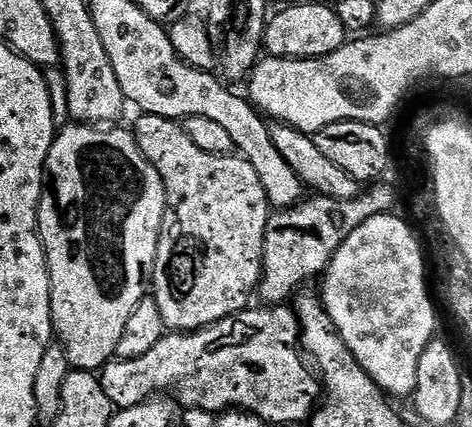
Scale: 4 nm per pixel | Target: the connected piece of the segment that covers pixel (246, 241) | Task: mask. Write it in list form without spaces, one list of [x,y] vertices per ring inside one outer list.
[[[142,114],[139,119],[139,122],[132,126],[132,133],[134,139],[138,141],[140,152],[144,152],[144,156],[153,164],[156,172],[160,172],[160,176],[164,180],[166,209],[168,211],[166,219],[162,222],[162,235],[158,241],[156,264],[152,275],[152,297],[156,300],[156,304],[160,304],[160,316],[164,316],[164,324],[167,331],[193,332],[195,330],[203,330],[206,326],[216,324],[220,320],[233,318],[235,314],[239,314],[239,312],[251,305],[250,297],[255,297],[258,283],[262,280],[264,236],[268,228],[272,207],[268,199],[266,199],[264,184],[260,184],[260,176],[256,176],[256,168],[252,168],[252,164],[248,164],[246,158],[235,156],[234,154],[209,154],[201,150],[201,148],[196,148],[196,144],[192,144],[192,140],[188,140],[182,125],[173,118]]]

